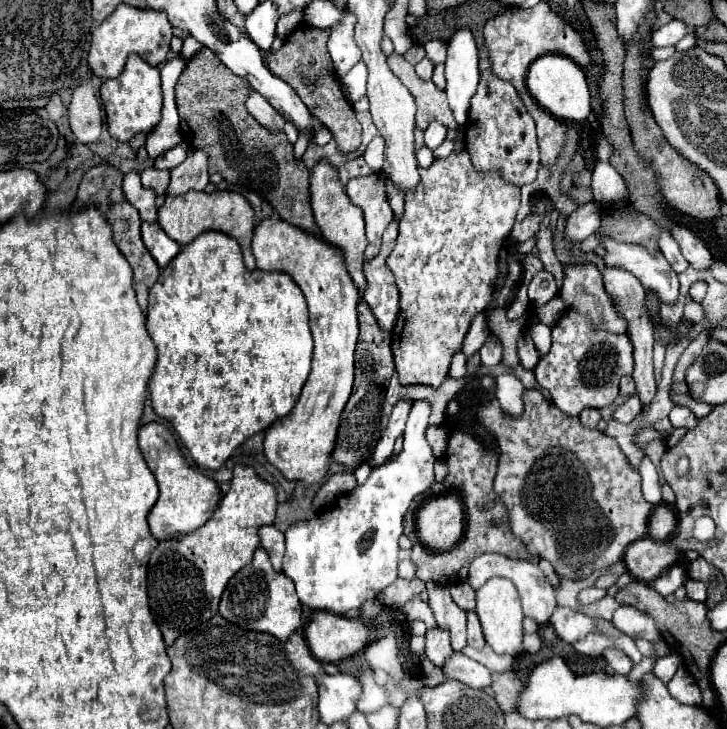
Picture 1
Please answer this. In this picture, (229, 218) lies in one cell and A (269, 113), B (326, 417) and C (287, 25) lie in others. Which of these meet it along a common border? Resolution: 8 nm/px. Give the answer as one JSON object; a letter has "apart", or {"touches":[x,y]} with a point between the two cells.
{"A":"apart","B":{"touches":[251,246]},"C":"apart"}

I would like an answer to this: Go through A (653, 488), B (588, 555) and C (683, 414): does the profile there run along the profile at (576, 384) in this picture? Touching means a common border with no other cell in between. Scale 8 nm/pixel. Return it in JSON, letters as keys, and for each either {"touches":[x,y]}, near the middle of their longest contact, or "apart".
{"A":"apart","B":{"touches":[562,411]},"C":"apart"}

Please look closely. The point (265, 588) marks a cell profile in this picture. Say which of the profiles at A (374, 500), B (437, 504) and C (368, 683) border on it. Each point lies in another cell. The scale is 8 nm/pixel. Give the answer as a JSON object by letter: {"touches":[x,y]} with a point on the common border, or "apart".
{"A":{"touches":[293,586]},"B":"apart","C":"apart"}

